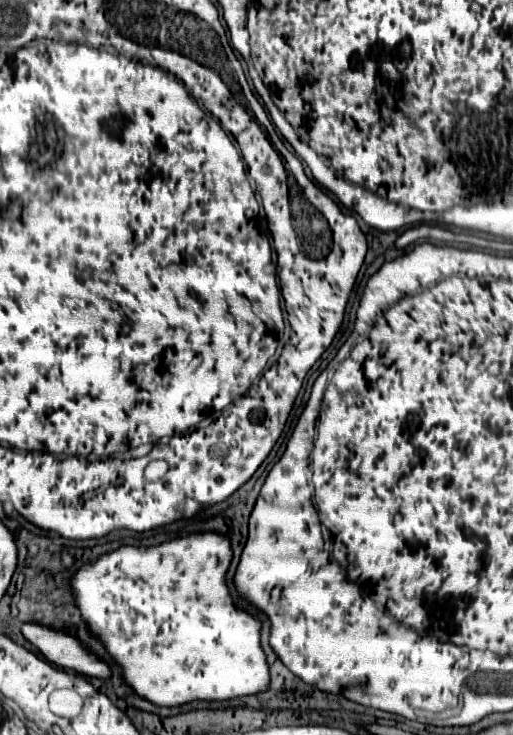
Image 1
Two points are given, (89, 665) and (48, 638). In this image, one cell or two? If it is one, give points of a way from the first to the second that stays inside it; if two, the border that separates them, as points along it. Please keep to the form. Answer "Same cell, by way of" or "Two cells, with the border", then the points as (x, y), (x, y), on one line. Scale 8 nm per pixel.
Same cell, by way of (68, 646)

